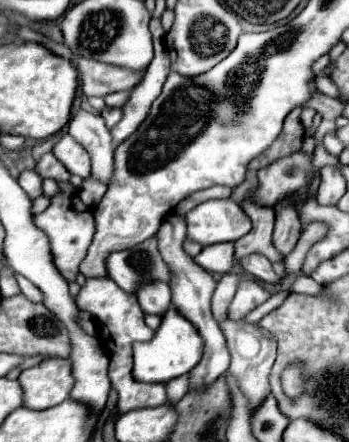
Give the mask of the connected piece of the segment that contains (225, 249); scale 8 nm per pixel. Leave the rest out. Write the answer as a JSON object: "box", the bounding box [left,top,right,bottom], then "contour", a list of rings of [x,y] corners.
{"box":[194,242,234,274],"contour":[[[224,242],[224,244],[212,244],[212,246],[204,246],[202,252],[194,258],[194,262],[204,268],[206,272],[214,272],[214,274],[226,274],[232,270],[234,266],[234,244],[232,242]]]}

